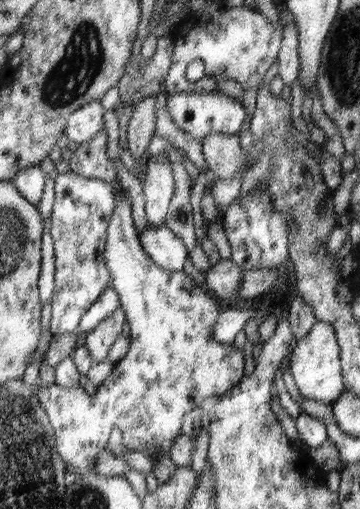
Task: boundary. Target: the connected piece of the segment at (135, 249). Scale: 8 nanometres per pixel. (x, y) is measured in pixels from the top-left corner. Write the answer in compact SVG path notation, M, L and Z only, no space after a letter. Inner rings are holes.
M100 130L92 140L78 144L76 150L70 155L70 169L87 178L99 178L100 181L111 182L119 191L119 205L107 229L107 245L103 258L111 272L114 289L118 293L120 306L124 309L125 319L130 326L128 336L130 345L126 355L115 362L112 373L98 386L94 395L88 395L79 385L64 388L54 382L41 383L37 397L56 430L58 453L74 474L84 474L95 468L98 455L107 448L108 438L114 427L122 431L123 445L134 453L144 452L153 460L160 452L169 454L172 440L182 434L180 433L182 417L192 407L196 407L202 399L214 397L214 395L221 396L228 392L232 383L236 385L242 379L242 371L244 371L244 354L237 350L233 343L228 344L228 349L224 349L224 345L212 339L212 327L216 327L220 313L218 303L208 296L206 289L200 287L183 269L178 271L164 269L163 266L156 264L143 248L141 239L138 239L138 231L134 227L132 205L126 198L127 193L118 175L114 173L116 171L114 161L106 153L106 139L108 139L106 131Z

